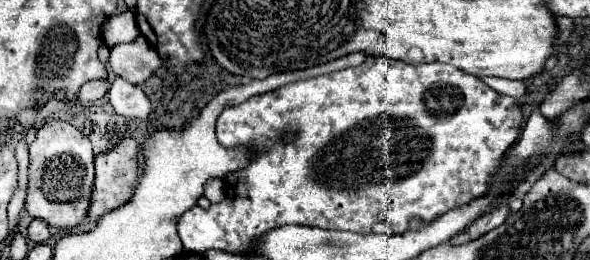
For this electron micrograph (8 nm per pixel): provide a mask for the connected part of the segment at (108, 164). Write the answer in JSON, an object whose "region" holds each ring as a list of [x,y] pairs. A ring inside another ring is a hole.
{"region":[[[136,133],[124,135],[112,149],[96,155],[96,181],[94,181],[94,199],[90,205],[90,223],[98,223],[104,213],[110,213],[130,201],[138,183],[138,151],[140,143]]]}

